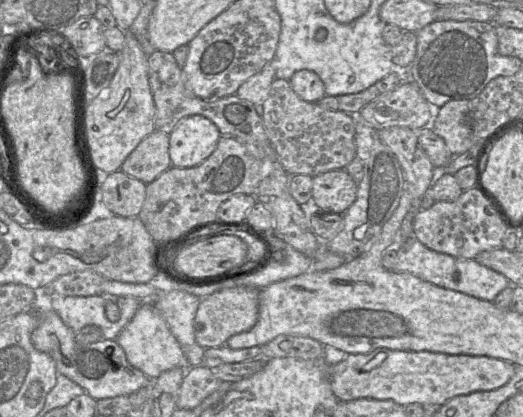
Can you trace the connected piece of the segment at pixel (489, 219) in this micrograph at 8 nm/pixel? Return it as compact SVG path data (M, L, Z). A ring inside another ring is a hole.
M476 188L464 191L455 201L438 201L429 209L416 213L413 222L413 236L428 248L455 257L475 259L482 251L502 247L507 228L491 203Z

